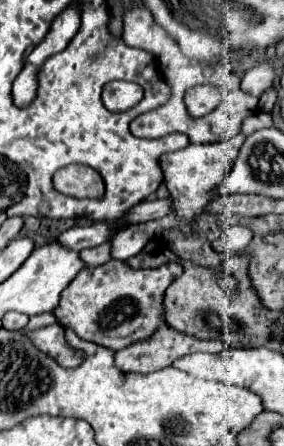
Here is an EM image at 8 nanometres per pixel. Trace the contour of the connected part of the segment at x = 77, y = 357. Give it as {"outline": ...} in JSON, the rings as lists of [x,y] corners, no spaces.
{"outline":[[[60,324],[38,328],[32,332],[26,332],[26,338],[46,356],[56,360],[64,368],[76,368],[84,362],[84,352],[70,348],[70,344],[64,338],[64,328]]]}

